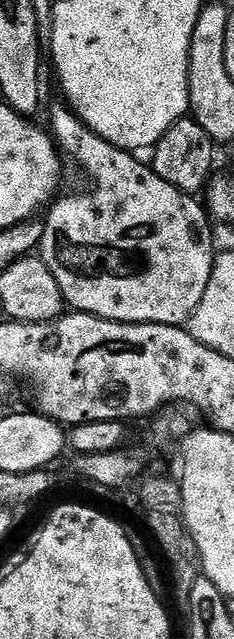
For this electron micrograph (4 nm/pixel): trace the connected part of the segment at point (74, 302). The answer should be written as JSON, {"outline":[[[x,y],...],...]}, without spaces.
{"outline":[[[67,103],[56,105],[48,113],[47,124],[50,126],[50,132],[55,140],[57,149],[65,158],[68,157],[74,164],[80,168],[80,173],[88,182],[81,189],[76,189],[73,193],[57,196],[51,202],[47,210],[48,217],[43,218],[44,234],[40,240],[38,256],[40,260],[46,263],[50,275],[58,283],[62,291],[65,302],[77,313],[92,313],[95,317],[101,317],[107,321],[121,321],[127,325],[179,325],[183,326],[189,319],[193,311],[202,303],[202,295],[206,295],[206,283],[210,283],[212,268],[218,256],[218,248],[212,242],[212,225],[210,213],[203,204],[200,205],[195,196],[185,195],[179,189],[174,188],[166,180],[160,178],[155,173],[153,166],[146,163],[143,165],[139,161],[139,156],[133,155],[127,149],[119,149],[117,145],[111,145],[104,137],[99,137],[95,131],[90,128],[83,119]]]}

